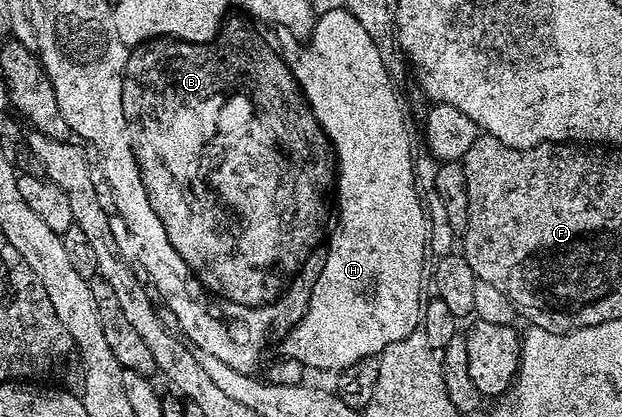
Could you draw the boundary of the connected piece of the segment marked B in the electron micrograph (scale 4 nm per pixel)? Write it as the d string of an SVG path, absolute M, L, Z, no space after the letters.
M232 16L225 18L216 36L210 41L193 43L167 37L153 37L151 41L142 41L135 46L124 69L122 115L125 116L129 142L132 144L138 170L141 171L150 206L162 221L171 246L178 251L178 255L187 263L193 275L208 293L225 302L248 306L270 305L281 300L289 282L307 263L307 257L321 248L329 232L330 222L334 217L338 162L331 139L324 134L324 128L312 113L312 108L309 107L295 75L284 62L283 56L263 41L263 32L256 31L240 18Z

